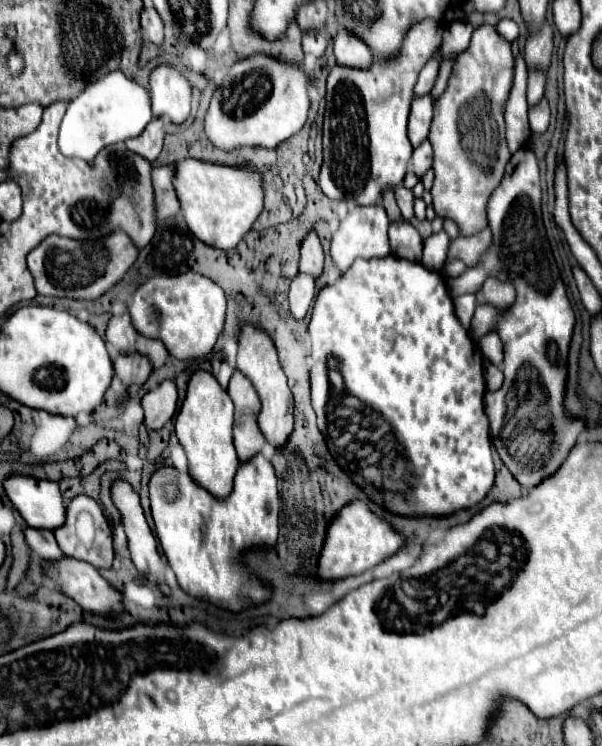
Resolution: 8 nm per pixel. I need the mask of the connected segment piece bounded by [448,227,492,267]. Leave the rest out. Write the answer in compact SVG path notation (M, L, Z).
M484 227L480 233L474 233L472 237L458 237L450 241L448 249L448 261L462 259L468 267L480 263L482 253L488 251L488 245L492 245L492 231Z

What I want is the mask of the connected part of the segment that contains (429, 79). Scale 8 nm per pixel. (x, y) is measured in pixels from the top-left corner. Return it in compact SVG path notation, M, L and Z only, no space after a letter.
M440 49L432 55L432 59L424 65L424 69L420 71L420 77L418 77L418 83L414 87L414 95L424 95L424 93L430 93L434 83L436 83L436 77L438 77L438 71L440 71L440 63L442 63L442 53Z

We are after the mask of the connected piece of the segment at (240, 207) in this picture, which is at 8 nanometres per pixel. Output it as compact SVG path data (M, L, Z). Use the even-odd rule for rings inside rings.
M188 157L176 167L174 187L180 197L188 229L200 241L218 249L236 247L264 209L262 173L250 161L244 165L216 165Z

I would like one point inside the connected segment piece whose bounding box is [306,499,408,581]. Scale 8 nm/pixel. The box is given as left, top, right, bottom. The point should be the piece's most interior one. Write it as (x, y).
(357, 539)

